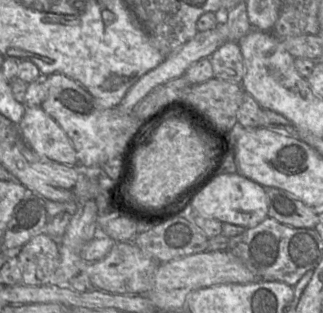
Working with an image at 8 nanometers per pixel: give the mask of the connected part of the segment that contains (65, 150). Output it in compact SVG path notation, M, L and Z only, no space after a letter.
M26 107L19 131L36 153L57 163L78 164L74 147L62 128L40 107Z

